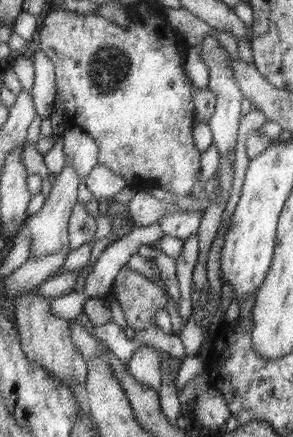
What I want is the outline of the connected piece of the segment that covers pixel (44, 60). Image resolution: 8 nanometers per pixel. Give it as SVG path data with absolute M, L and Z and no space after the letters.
M34 44L33 55L35 66L35 83L33 97L36 105L37 115L43 119L50 119L57 101L56 63L50 59L48 53Z

